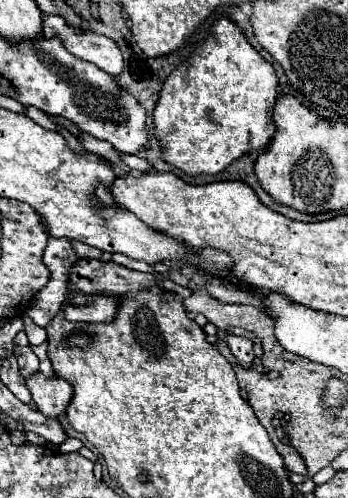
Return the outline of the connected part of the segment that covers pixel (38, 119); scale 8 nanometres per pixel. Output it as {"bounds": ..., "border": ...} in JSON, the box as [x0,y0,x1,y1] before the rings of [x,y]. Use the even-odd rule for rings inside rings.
{"bounds":[24,106,60,130],"border":[[[28,106],[26,110],[24,110],[24,114],[28,114],[36,124],[42,124],[44,128],[50,128],[50,130],[60,130],[60,126],[58,124],[54,124],[42,110],[38,110],[38,108],[32,108],[32,106]]]}

